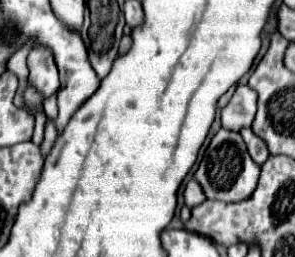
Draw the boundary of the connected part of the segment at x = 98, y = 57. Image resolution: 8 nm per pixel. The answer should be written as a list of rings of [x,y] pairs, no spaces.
[[[85,32],[85,44],[87,44],[87,50],[89,50],[91,66],[95,68],[97,76],[99,76],[99,78],[107,76],[107,72],[111,70],[111,62],[113,62],[113,60],[115,60],[115,56],[117,56],[117,48],[113,46],[109,52],[97,52],[97,50],[93,50],[93,46],[91,46],[89,38],[87,38],[87,32]]]

